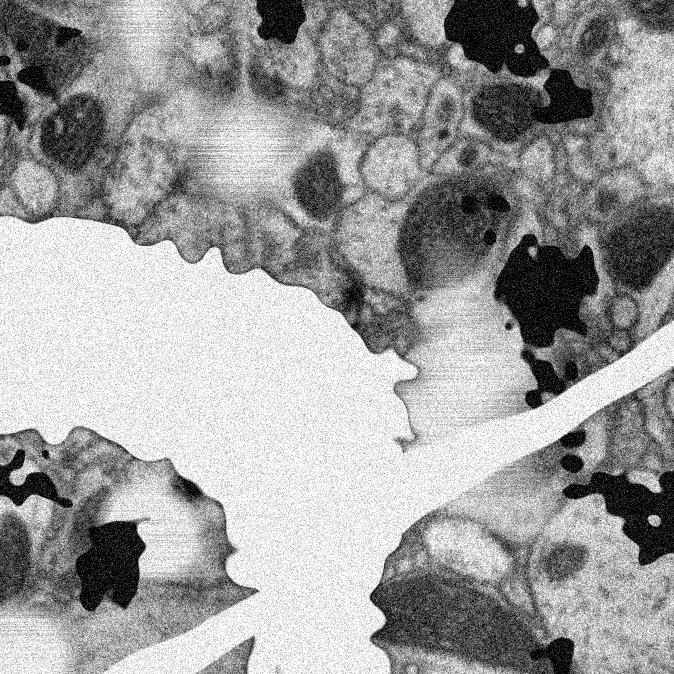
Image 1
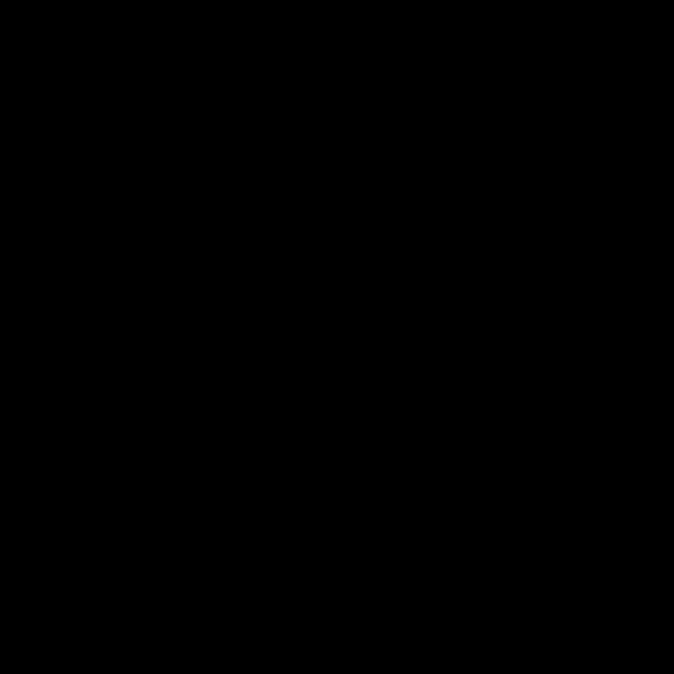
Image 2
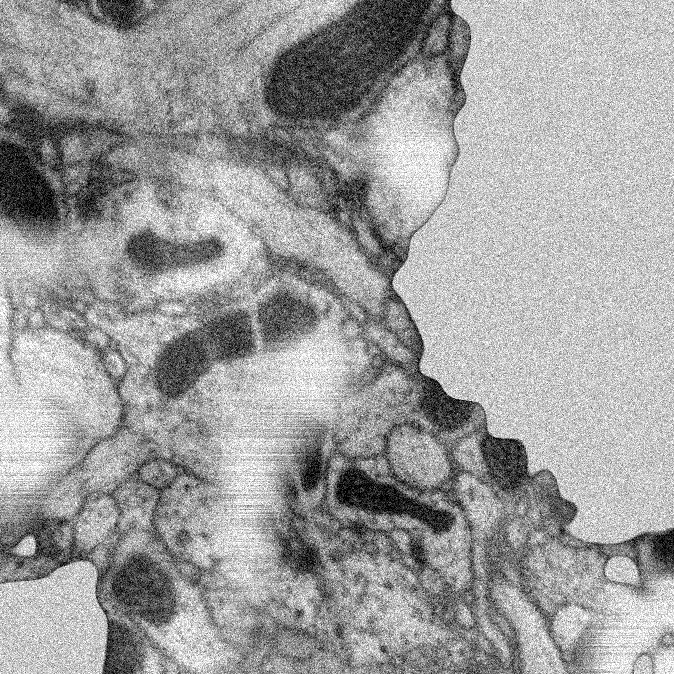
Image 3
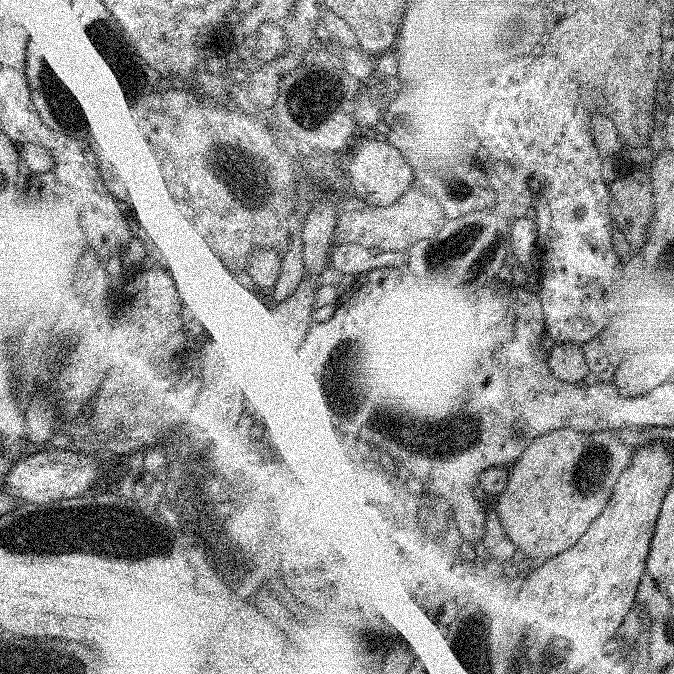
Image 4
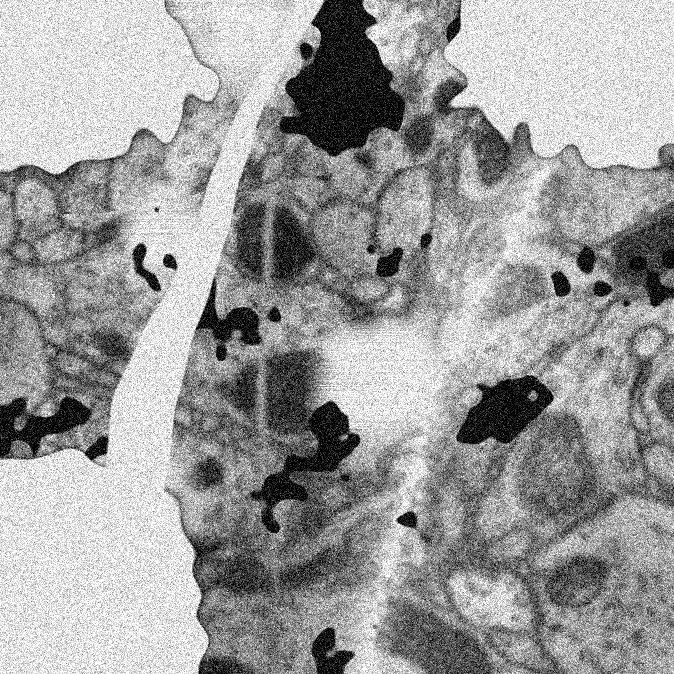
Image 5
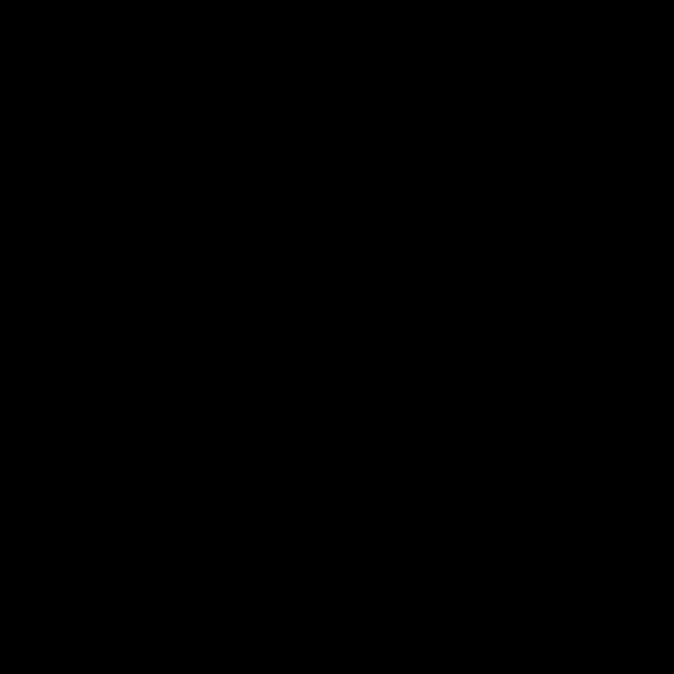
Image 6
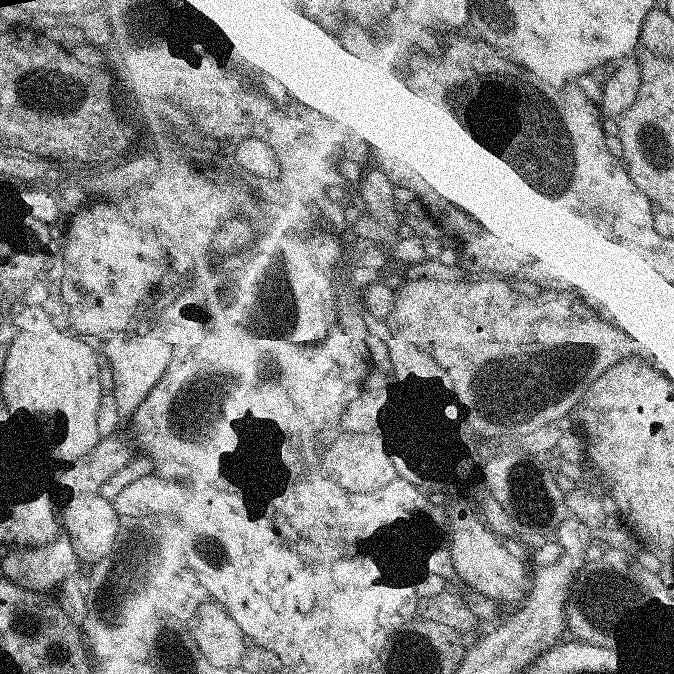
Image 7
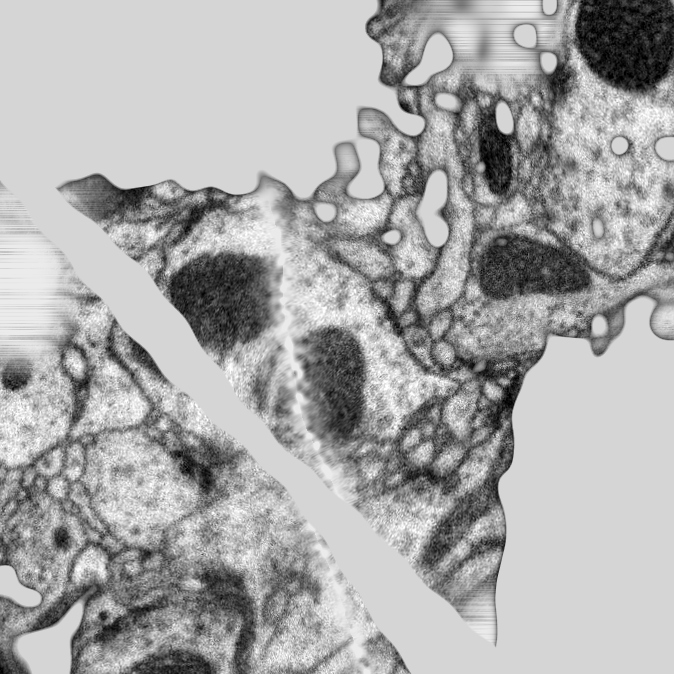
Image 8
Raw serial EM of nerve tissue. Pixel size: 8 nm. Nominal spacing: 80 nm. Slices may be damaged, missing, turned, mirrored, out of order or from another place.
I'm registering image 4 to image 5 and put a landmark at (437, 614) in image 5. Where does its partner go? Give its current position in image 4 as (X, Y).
(74, 509)

